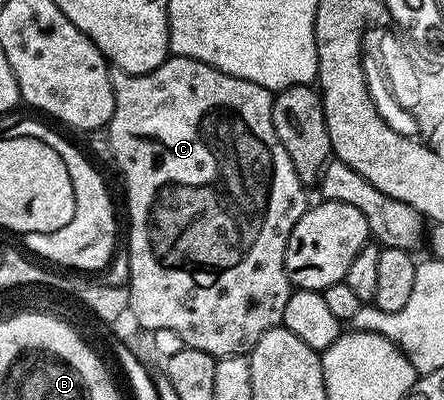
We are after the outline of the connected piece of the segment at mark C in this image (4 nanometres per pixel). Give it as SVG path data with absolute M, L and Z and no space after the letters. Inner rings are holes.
M180 55L168 57L161 66L144 75L130 75L124 71L112 70L111 88L115 94L115 108L105 135L110 140L110 154L119 166L123 183L127 186L127 215L131 218L130 314L135 314L136 321L147 333L154 333L157 329L181 333L181 341L186 346L209 353L216 360L232 355L246 356L265 332L283 322L285 301L289 301L293 290L283 264L285 249L293 225L297 225L309 206L307 195L303 192L306 191L305 184L297 177L293 161L289 153L285 153L285 145L281 145L273 129L272 92L253 81L226 75L208 63L186 59Z

